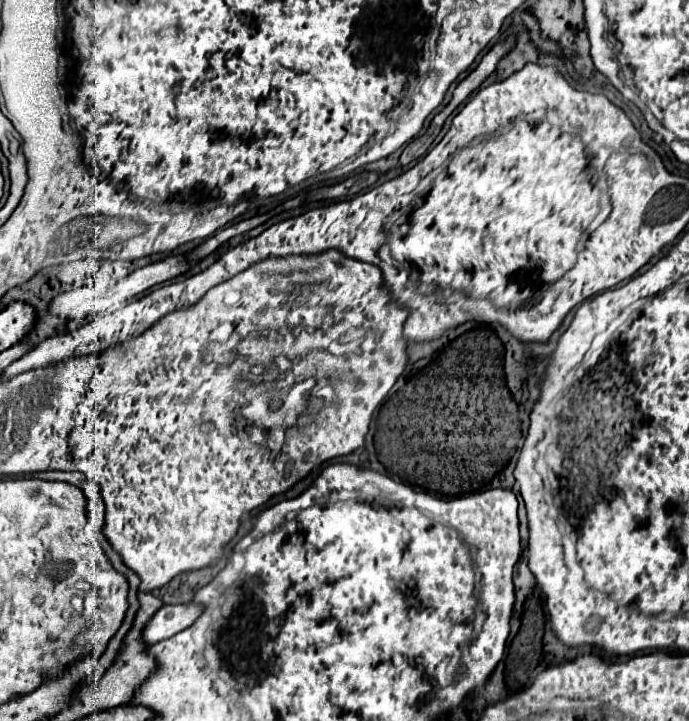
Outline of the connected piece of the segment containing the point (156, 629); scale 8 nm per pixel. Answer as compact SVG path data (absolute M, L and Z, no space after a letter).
M187 603L187 605L163 605L153 619L145 627L145 643L153 645L159 643L189 625L195 623L195 619L203 613L203 605Z

